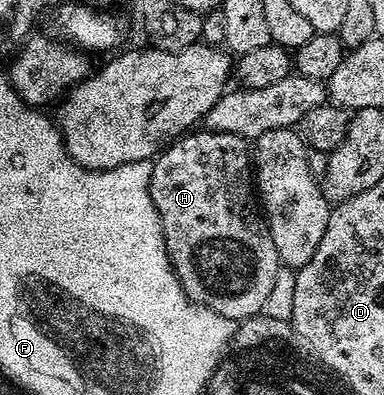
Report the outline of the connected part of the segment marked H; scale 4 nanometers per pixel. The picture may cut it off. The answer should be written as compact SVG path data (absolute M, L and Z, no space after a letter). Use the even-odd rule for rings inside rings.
M190 131L178 137L157 154L151 171L151 199L159 211L169 261L190 301L242 323L264 310L282 264L255 196L250 142L230 133L197 132Z

